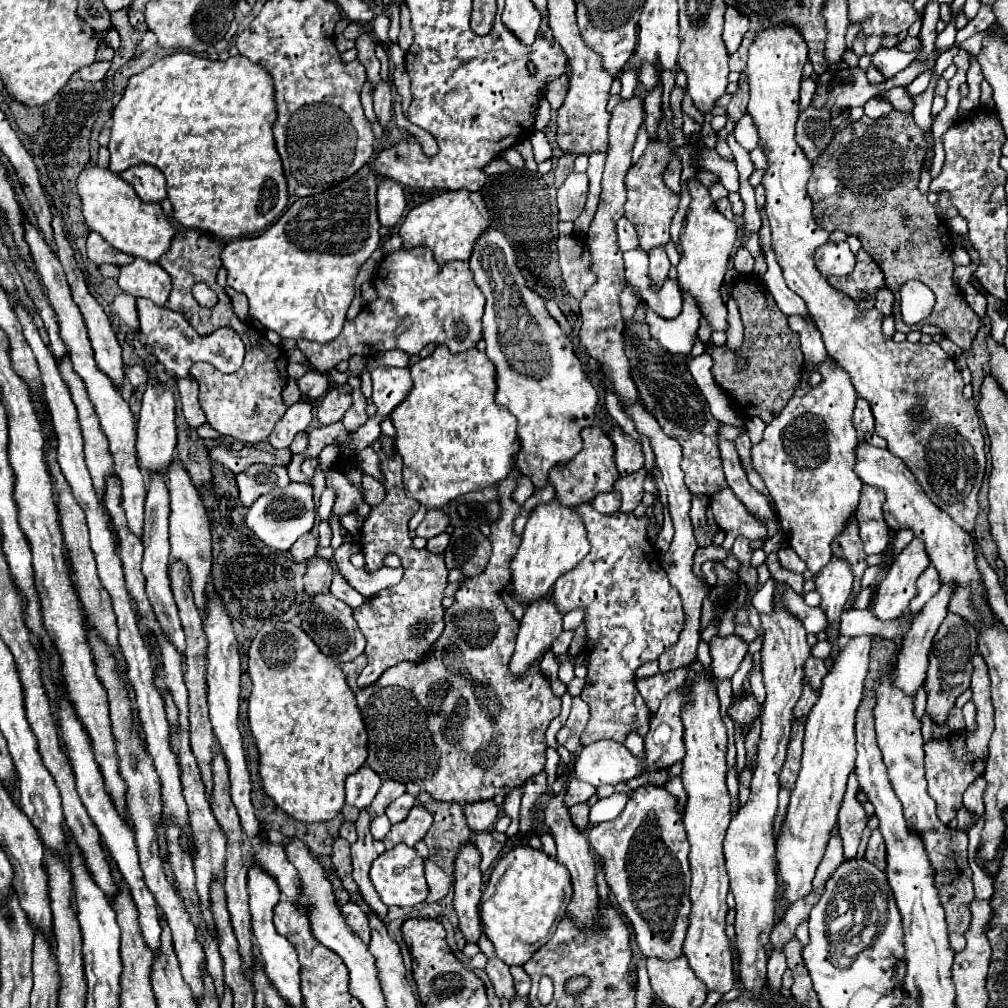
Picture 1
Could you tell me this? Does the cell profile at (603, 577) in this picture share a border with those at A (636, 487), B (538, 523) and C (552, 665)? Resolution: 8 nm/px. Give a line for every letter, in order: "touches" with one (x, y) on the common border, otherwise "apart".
A: touches (625, 513)
B: touches (583, 557)
C: apart

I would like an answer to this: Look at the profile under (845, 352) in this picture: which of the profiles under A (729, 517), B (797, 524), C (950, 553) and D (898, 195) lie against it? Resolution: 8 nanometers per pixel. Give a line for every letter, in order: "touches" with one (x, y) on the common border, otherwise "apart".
A: apart
B: touches (845, 372)
C: touches (926, 493)
D: touches (811, 203)

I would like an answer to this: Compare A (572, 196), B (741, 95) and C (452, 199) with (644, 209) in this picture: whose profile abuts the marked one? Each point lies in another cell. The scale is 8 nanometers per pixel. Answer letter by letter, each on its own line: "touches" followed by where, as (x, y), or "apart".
A: apart
B: apart
C: apart

